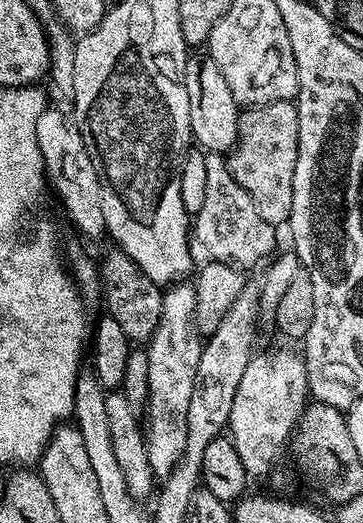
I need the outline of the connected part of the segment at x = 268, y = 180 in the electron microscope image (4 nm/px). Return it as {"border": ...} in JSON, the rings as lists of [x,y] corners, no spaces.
{"border":[[[292,102],[251,107],[238,118],[237,142],[232,152],[237,167],[232,168],[233,177],[252,197],[262,217],[274,225],[284,224],[291,213],[289,183],[295,177],[293,151],[299,153],[299,117]]]}

